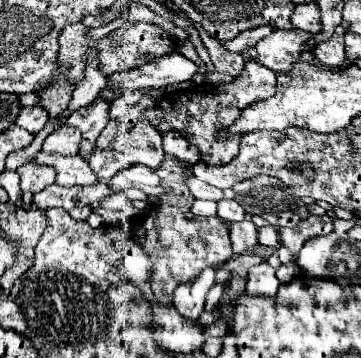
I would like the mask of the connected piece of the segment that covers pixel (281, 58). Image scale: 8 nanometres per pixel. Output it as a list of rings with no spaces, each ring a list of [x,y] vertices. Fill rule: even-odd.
[[[301,29],[273,31],[257,43],[257,61],[275,73],[287,73],[305,51],[313,51],[313,47],[307,45],[311,37],[311,33]]]

